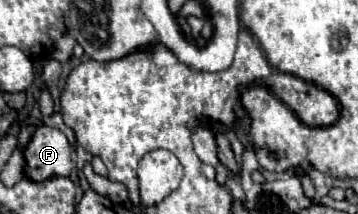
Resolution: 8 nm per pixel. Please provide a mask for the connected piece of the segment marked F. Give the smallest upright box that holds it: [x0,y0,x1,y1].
[24,126,72,182]

